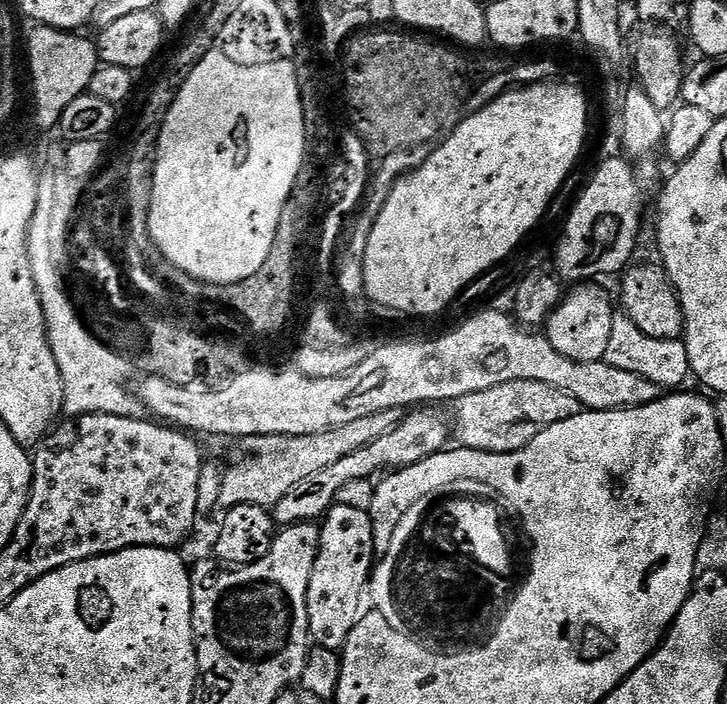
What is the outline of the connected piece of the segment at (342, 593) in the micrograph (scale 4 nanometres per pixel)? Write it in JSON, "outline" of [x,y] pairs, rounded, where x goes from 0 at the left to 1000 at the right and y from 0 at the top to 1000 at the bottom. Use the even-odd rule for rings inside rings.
{"outline":[[[458,716],[451,732],[444,734],[440,751],[440,776],[435,780],[432,810],[422,824],[421,866],[424,868],[424,895],[439,919],[468,923],[473,908],[487,895],[491,881],[497,879],[495,851],[501,847],[501,834],[506,830],[506,817],[512,813],[512,788],[517,784],[514,766],[514,740],[506,727],[487,724],[487,719]]]}

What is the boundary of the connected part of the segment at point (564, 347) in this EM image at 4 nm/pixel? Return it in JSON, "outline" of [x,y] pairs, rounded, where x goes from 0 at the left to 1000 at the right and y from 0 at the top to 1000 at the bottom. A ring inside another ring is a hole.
{"outline":[[[798,401],[787,416],[777,419],[770,432],[757,446],[751,462],[751,476],[757,491],[790,514],[823,514],[831,510],[839,487],[845,426],[835,420],[820,401]]]}

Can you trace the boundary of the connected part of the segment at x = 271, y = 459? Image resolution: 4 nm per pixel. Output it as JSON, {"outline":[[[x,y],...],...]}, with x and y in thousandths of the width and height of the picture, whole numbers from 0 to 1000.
{"outline":[[[543,584],[521,585],[425,619],[340,621],[334,631],[341,643],[331,653],[325,653],[308,665],[303,722],[312,724],[334,716],[354,716],[370,724],[378,723],[381,713],[402,697],[404,690],[410,690],[415,679],[426,679],[426,673],[448,668],[448,662],[465,656],[465,651],[476,651],[476,645],[487,645],[498,639],[498,634],[509,634],[509,628],[539,612],[546,601],[547,591]]]}

